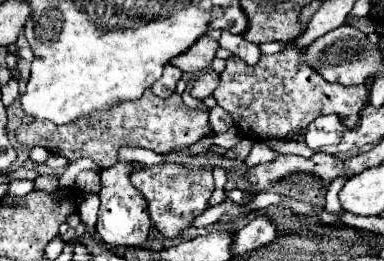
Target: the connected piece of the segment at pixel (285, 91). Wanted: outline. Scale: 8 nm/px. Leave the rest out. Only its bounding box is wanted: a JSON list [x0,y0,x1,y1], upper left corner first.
[213,46,367,140]

